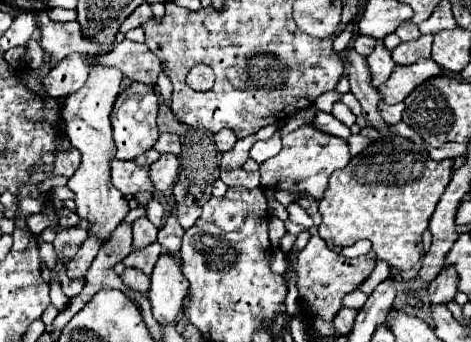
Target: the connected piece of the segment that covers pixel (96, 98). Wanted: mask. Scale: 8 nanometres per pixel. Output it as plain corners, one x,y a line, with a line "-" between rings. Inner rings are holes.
92,66
86,84
78,92
66,98
66,104
62,110
66,136
72,142
72,146
78,148
82,154
82,164
76,170
76,174
68,180
68,188
76,194
78,216
90,222
88,232
94,238
98,238
102,244
110,240
114,228
124,220
124,216
130,210
128,202
120,194
120,190
114,188
110,180
110,158
116,152
116,146
112,142
110,114
118,94
122,92
120,82
122,82
122,72
118,68

